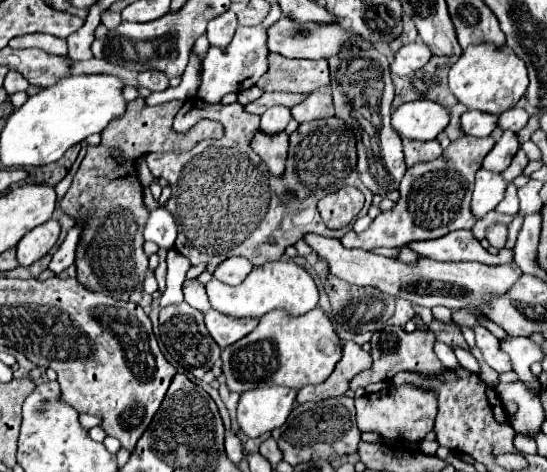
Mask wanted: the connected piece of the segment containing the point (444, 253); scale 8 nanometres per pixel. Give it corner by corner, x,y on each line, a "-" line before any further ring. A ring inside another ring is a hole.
470,229
452,231
432,241
416,241
410,245
410,249
416,251
418,255
424,255
436,261
478,261
488,265
512,261
512,251
508,249
502,249
498,255
488,253

